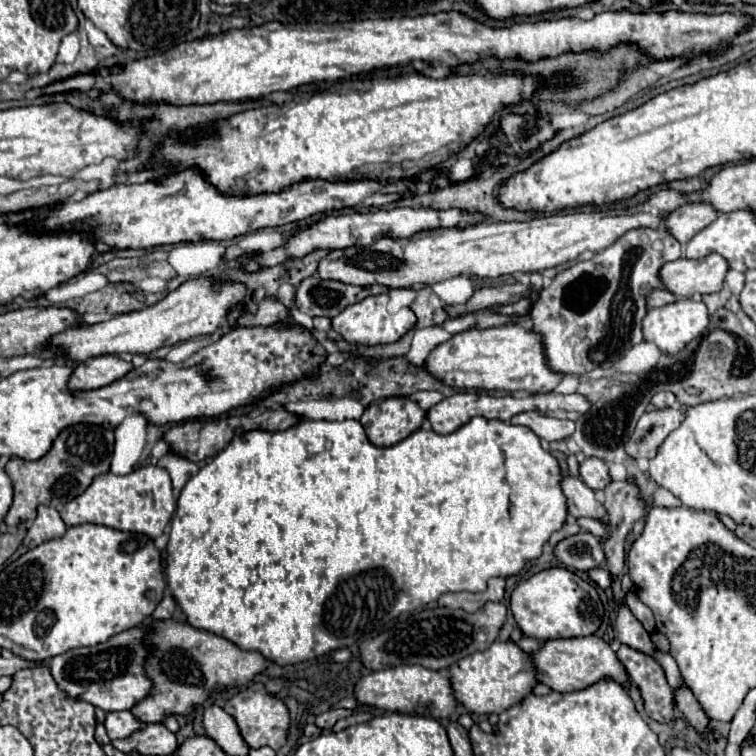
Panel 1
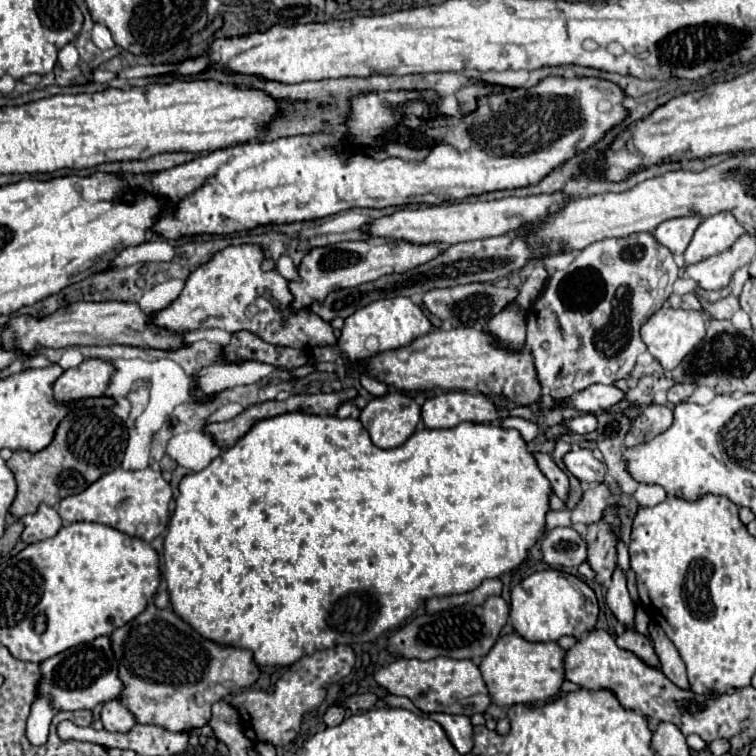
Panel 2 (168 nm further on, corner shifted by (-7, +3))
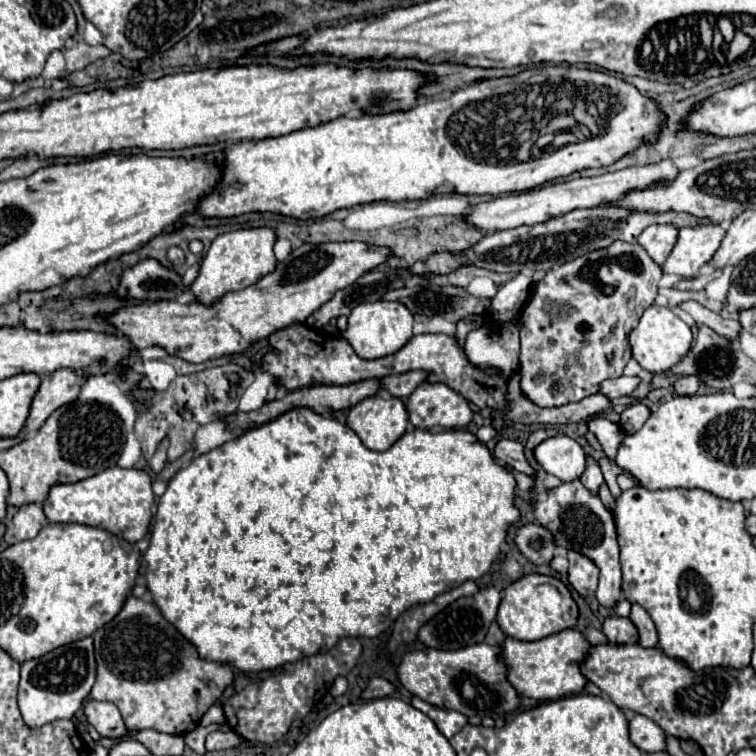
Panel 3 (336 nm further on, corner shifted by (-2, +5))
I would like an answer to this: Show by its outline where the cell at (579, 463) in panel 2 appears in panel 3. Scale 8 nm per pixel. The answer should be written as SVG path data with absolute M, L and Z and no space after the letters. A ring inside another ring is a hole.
M552 436L534 448L536 462L552 476L570 482L580 478L586 464L582 446L568 436Z

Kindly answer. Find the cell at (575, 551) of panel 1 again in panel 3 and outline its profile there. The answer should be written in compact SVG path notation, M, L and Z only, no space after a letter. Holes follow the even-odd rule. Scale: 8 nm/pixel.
M522 524L514 530L514 544L534 564L548 564L554 556L554 542L548 530L540 524Z

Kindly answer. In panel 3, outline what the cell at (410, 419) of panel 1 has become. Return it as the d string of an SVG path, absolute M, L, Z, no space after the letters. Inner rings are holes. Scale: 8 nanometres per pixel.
M370 396L350 408L346 424L370 450L388 450L406 430L408 412L394 396Z

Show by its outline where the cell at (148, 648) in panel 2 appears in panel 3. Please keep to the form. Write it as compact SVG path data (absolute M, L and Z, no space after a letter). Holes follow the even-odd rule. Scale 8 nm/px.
M128 596L122 610L94 634L96 684L90 692L96 700L118 706L128 730L152 728L178 734L194 730L202 714L232 684L232 668L198 658L194 646L168 624L154 602Z

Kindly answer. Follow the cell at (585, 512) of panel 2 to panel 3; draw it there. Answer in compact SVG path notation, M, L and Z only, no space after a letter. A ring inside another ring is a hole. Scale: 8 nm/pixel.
M592 456L586 458L586 470L582 472L580 482L582 482L590 492L594 492L594 494L598 494L598 486L604 482L604 476L602 476L602 472L600 472L600 468L598 468L598 462L596 462Z

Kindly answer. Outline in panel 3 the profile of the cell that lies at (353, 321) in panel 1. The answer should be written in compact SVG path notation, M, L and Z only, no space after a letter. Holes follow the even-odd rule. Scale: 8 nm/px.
M368 302L358 304L352 310L352 314L348 316L348 330L342 332L342 338L346 338L352 344L360 358L374 360L398 352L412 338L412 324L414 318L410 310L400 302Z

